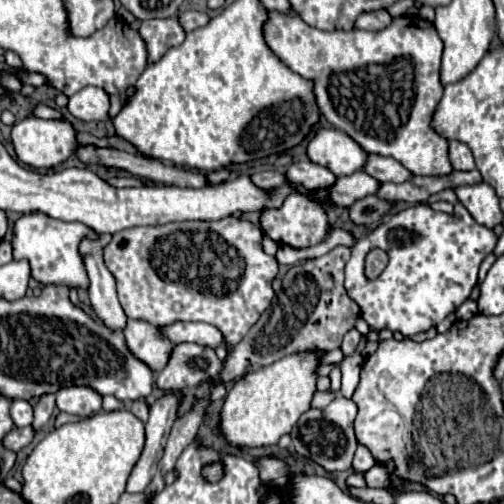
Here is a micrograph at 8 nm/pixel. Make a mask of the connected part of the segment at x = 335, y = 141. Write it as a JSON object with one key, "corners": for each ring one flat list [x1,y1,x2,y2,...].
{"corners":[[320,129,308,145,310,161,330,167,336,177,352,175,366,165,368,153,340,129]]}

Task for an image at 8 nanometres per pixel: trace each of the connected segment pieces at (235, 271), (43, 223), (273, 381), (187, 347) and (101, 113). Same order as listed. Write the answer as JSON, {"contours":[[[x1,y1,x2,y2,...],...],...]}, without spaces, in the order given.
{"contours":[[[226,217,220,221,180,221,156,227,130,227,114,233,104,249,104,263,116,279,118,299,130,319,142,319,152,325,174,321,204,321,220,329,226,337,226,349,242,341,250,327,270,307,274,297,272,279,278,263,262,251,262,231,246,219]],[[28,213,22,215,14,227,12,227,12,257,16,261,26,259,30,263,32,277,42,285,66,285,68,289,88,289,88,273,84,267,84,257,80,253,80,243,84,239,98,239,100,235,94,233,88,225,82,223,66,223,52,217,46,217,46,213]],[[320,349,292,353,290,357,282,357,268,367,260,367,240,377,226,395,222,407,224,439,238,447,262,447,274,445,282,435,290,433,300,415,310,409,312,395,316,393,318,357,322,357,322,353]],[[178,343,170,353,166,369,158,373,156,383,162,391,192,389,204,379,212,379,222,369,214,349,194,343]],[[84,87,68,101,68,111,82,121,106,121,110,97,100,87]]]}

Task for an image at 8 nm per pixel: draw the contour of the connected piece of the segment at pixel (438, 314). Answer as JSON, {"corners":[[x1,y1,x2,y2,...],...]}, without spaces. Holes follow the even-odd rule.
{"corners":[[420,203,400,213,394,213,352,247,352,257,346,263,344,287,348,291,348,297,358,303,362,319,370,325,370,329,390,329,400,331,404,337,412,337,438,325,446,315,456,311,470,297,470,291,478,281,478,267,484,257,492,253,496,241,498,237,494,235,494,231,476,223,462,203,454,205,454,215,434,211,430,205],[374,247,380,247,388,253,388,265,376,279,368,279,364,273,364,259]]}

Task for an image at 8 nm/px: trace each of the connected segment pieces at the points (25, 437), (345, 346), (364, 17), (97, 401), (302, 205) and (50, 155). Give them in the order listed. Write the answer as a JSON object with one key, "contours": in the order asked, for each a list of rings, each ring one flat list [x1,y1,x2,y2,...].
{"contours":[[[22,427,22,429,12,429,4,439,2,439,2,443,8,447,8,449,12,449,12,451,20,451,22,447,26,447,26,445,30,445,32,443,32,439,34,439,34,435,36,435,36,431,34,431,34,427]],[[350,329,350,331,344,335,340,349,342,349,344,355,352,355,352,353,356,351,358,343,360,343,360,333,358,333,358,329]],[[380,9,380,11,370,11,370,13,362,13,358,19,356,19,356,29,366,29,366,31,380,31,380,29,386,29,390,25,392,17,388,11]],[[72,385,66,389,58,389,56,407,64,413,94,415,102,411,102,395,94,393,94,389,86,389,84,385]],[[298,193,290,195,280,209,262,211,260,221,270,239,284,241,298,249,318,245,328,235,328,217,324,207]],[[26,117,12,127,12,143,22,163,34,169,50,169,64,163,76,153,76,131,68,119,36,119]]]}

